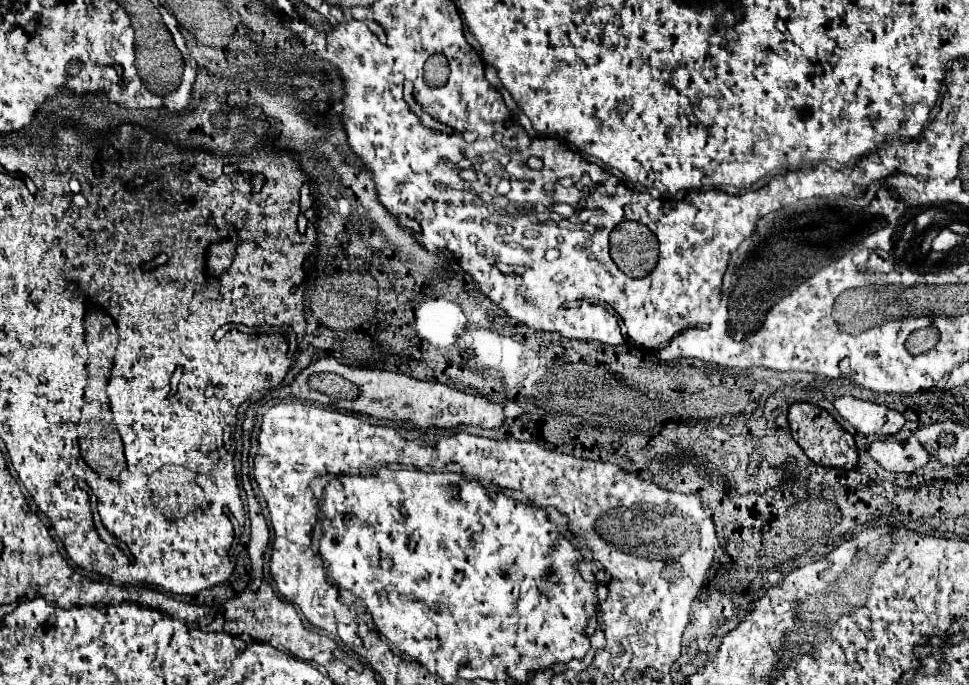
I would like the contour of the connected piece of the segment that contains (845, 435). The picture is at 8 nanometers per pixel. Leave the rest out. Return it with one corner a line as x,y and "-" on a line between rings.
794,403
790,405
788,411
788,423
792,437
814,463
824,467
838,467
838,469
852,469
856,465
858,447
854,437
848,431
844,431
826,409
820,409
812,403

